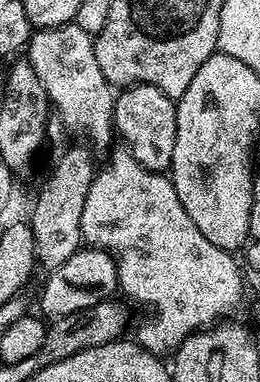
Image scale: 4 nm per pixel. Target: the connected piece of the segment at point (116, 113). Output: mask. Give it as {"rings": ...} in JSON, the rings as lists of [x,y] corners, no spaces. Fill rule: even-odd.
{"rings":[[[131,85],[122,88],[113,102],[113,128],[124,148],[142,167],[152,173],[172,170],[177,130],[177,101],[154,85]]]}

